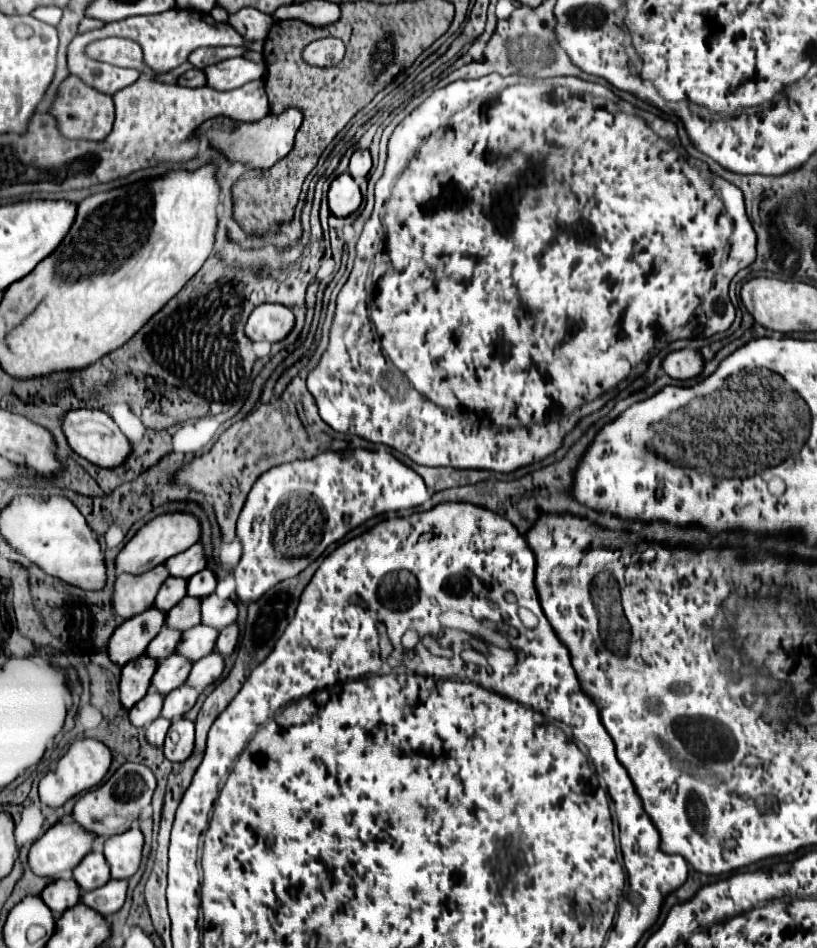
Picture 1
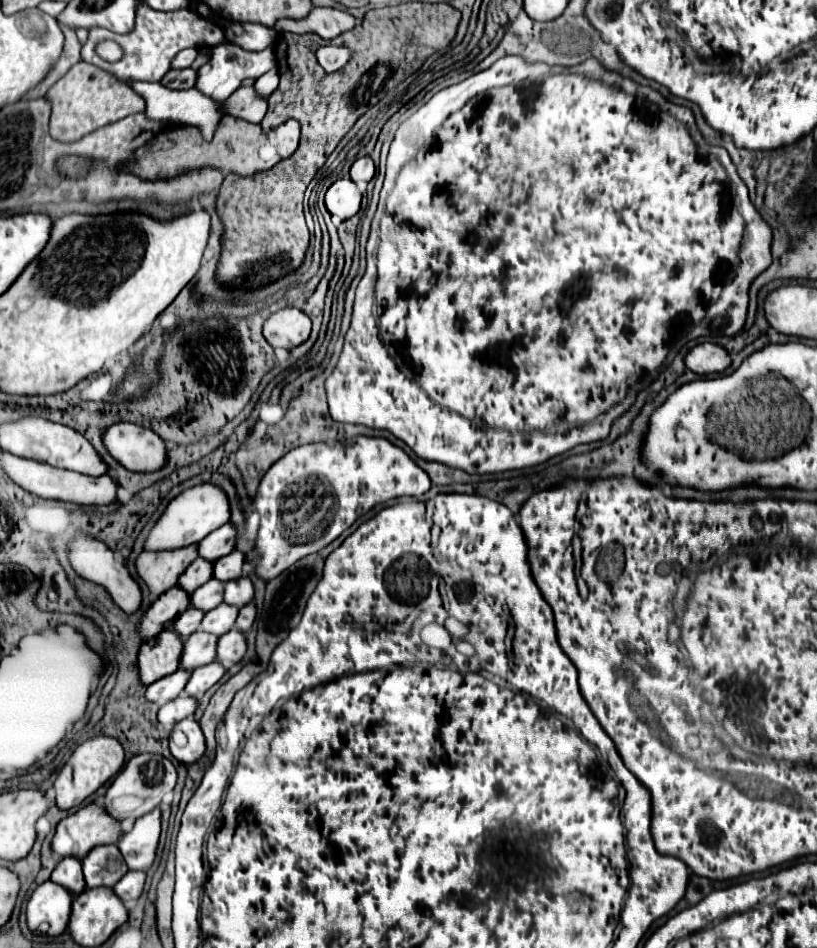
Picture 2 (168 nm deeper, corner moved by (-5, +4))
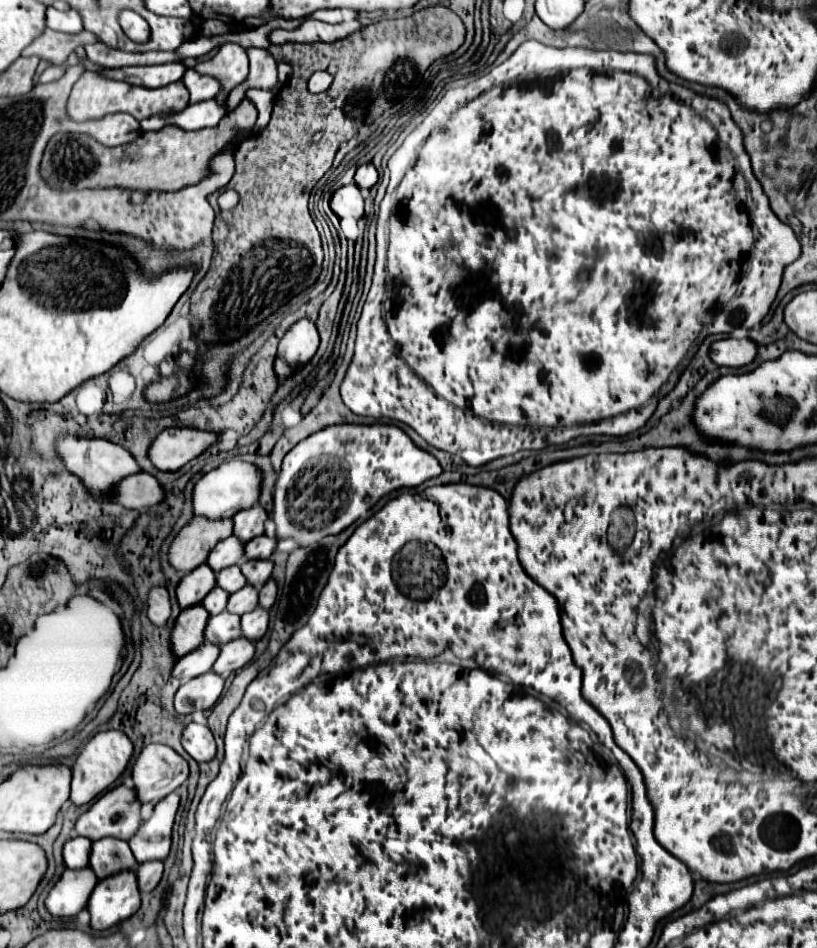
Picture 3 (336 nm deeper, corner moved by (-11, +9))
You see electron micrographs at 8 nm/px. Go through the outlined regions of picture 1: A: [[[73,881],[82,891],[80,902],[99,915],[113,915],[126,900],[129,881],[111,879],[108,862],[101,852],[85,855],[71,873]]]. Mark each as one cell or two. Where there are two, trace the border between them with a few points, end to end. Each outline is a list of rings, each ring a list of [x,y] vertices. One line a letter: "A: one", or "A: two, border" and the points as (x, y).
A: two, border (110, 877), (101, 886), (82, 891)

